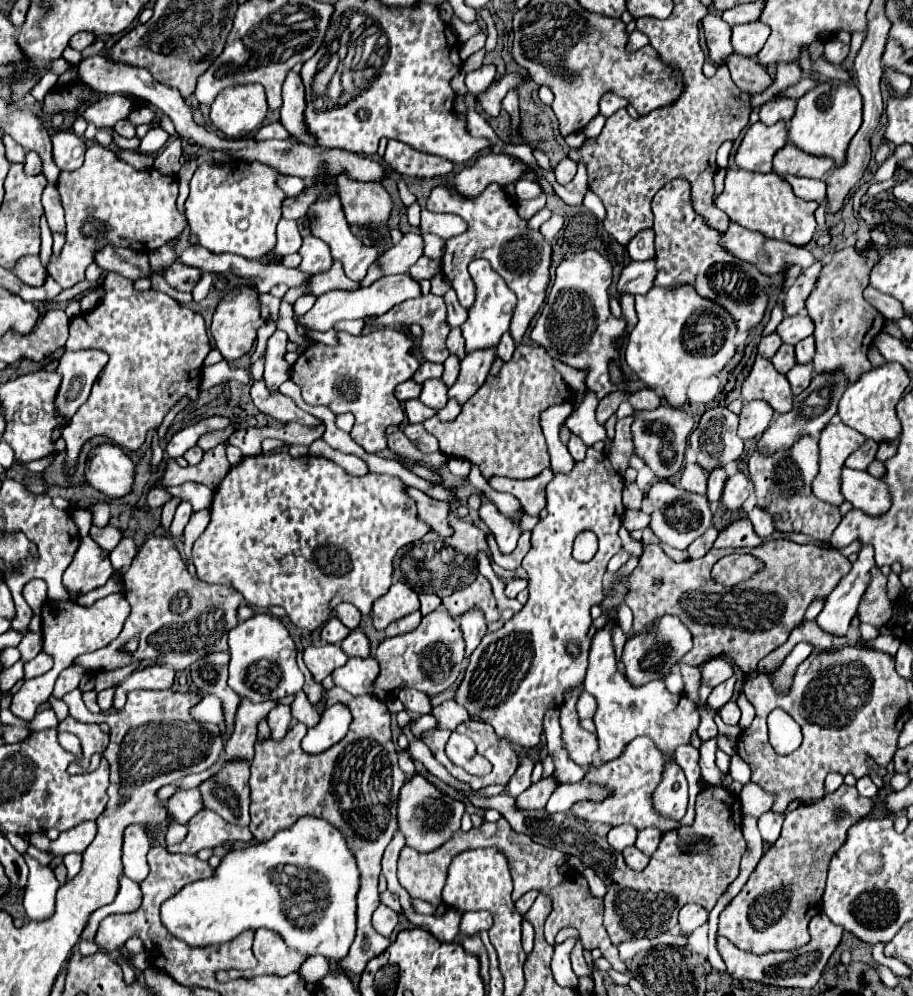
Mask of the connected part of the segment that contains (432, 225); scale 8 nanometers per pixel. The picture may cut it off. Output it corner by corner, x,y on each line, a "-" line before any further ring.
427,209
421,211
421,231
423,233
433,233
441,237
443,241
449,241
451,237
461,235
466,229
466,222
458,215
429,213

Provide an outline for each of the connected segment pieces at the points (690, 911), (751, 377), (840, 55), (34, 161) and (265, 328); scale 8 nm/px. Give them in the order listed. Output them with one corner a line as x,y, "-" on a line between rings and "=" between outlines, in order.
687,903
679,911
679,927
683,933
691,933
707,921
707,911
695,903
=
761,355
755,359
753,369
743,381
741,393
745,401
753,401
753,399
767,401
777,413
789,411
793,403
793,393
787,377
781,375
773,367
773,363
769,359
763,359
=
829,39
825,43
825,53
823,53
823,59
833,63
833,65
839,65
849,53
849,45
843,45
839,39
=
33,151
27,153
25,163
23,163
23,171
25,171
27,175
37,175
37,173
41,173
41,159
37,157
37,153
33,153
=
269,320
264,325
262,325
257,331
257,343
255,343
255,351
251,355
251,361
249,365
253,365
257,359
263,357
263,351
266,349
267,337
272,335
276,330
274,321

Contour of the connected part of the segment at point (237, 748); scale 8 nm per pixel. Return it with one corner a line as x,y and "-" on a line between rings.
241,701
235,717
235,731
231,739
225,745
225,753
221,761
227,759
247,759
250,763
255,754
255,739
257,739
257,725
261,719
267,717
267,713
277,705
277,701
263,701
263,703
251,703

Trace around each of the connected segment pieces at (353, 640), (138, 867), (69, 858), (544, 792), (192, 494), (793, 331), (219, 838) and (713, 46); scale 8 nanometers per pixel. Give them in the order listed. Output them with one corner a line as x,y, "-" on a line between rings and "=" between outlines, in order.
353,629
343,641
341,641
341,649
349,655
349,657
369,657
369,639
359,631
=
129,825
129,833
123,837
123,865
125,875
141,883
150,872
147,854
150,842
141,825
=
65,855
63,865
67,867
67,879
73,879
81,869
81,855
=
547,777
547,779
541,779
539,783
531,785
529,789
525,789
515,801
517,809
519,811
535,811
535,809
543,809
545,803
549,801
551,793
555,791
557,783
553,777
=
187,481
179,487
169,487
169,491
173,497
179,497
181,501
189,501
195,511
209,509
209,501
213,497
213,491
209,487
201,483
193,483
193,481
=
807,315
803,323
779,323
777,327
777,335
783,339
783,343
789,345
797,345
801,339
809,337
811,333
813,333
813,323
=
199,811
189,823
189,833
183,843
168,847
170,853
181,853
195,855
201,849
211,849
217,847
225,841
253,841
253,833
249,827
237,827
229,825
227,821
223,823
221,817
213,811
=
709,13
703,19
703,29
705,29
705,41
707,41
711,61
717,65
723,65
725,59
733,53
731,27
721,19
721,15

